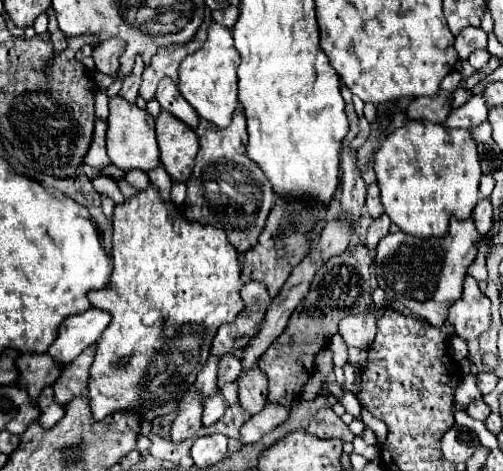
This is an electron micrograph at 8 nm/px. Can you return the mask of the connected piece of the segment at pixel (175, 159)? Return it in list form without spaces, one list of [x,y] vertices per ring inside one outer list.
[[[162,111],[156,117],[156,137],[164,169],[168,171],[172,181],[186,183],[196,165],[198,153],[196,133],[168,111]]]

